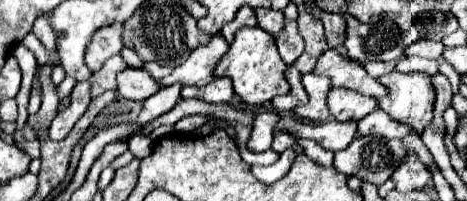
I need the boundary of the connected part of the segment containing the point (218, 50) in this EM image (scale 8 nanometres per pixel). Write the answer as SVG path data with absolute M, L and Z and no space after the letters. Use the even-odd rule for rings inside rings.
M214 35L208 45L196 47L186 63L178 65L168 77L160 79L162 85L172 85L172 83L182 83L182 85L196 85L204 87L214 79L214 67L216 63L226 55L228 43L224 37Z

